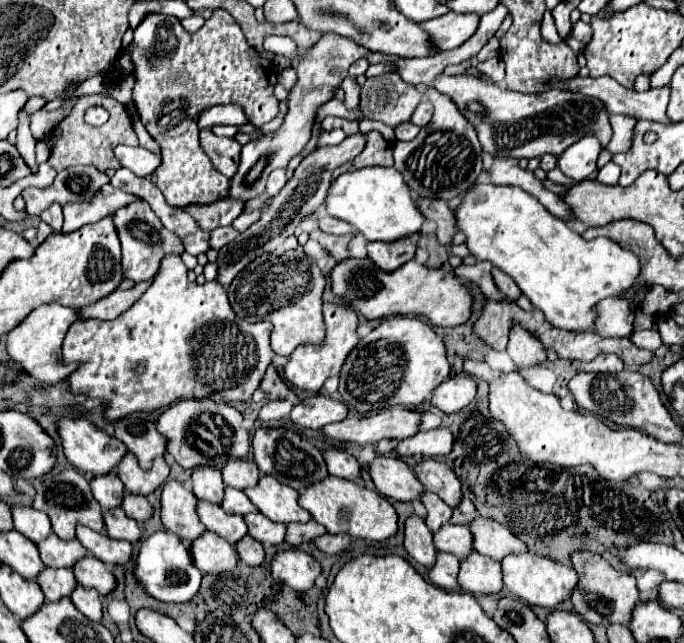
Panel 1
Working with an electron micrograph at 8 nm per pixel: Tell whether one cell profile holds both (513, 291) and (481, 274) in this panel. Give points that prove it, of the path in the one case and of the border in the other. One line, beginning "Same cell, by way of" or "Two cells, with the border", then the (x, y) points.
Two cells, with the border (492, 267), (493, 280), (495, 281), (497, 288), (499, 288), (499, 290), (508, 298), (508, 301)

